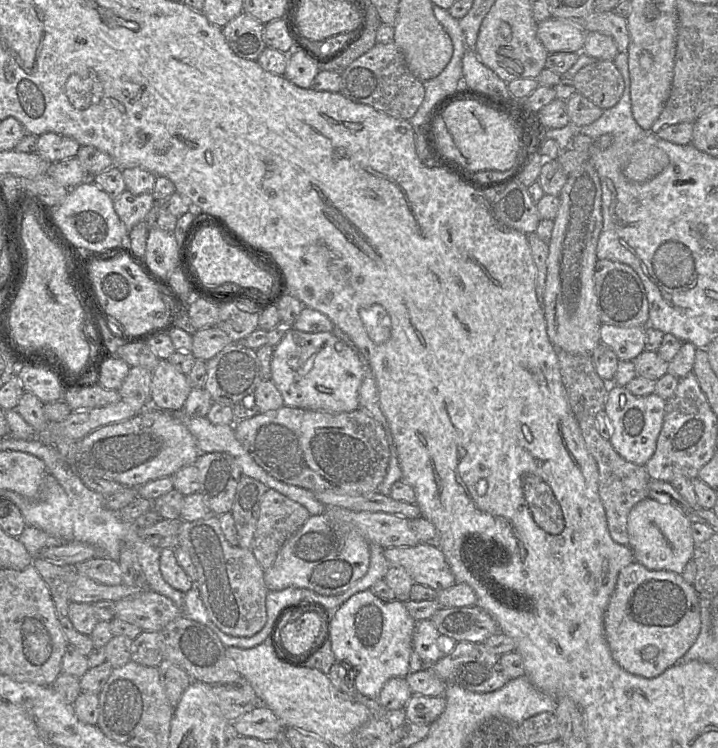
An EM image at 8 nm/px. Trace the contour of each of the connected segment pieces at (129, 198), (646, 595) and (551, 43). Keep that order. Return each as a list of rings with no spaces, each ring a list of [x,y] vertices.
[[[128,190],[114,200],[114,210],[127,227],[128,234],[134,226],[145,220],[154,202],[152,193],[134,195]]]
[[[634,561],[619,572],[604,614],[605,637],[614,660],[627,672],[654,678],[677,664],[701,631],[701,598],[681,574],[649,570]]]
[[[549,18],[537,24],[537,37],[548,51],[580,53],[586,32],[571,21]]]

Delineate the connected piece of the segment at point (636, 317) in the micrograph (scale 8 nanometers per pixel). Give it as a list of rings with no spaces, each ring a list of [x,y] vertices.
[[[598,259],[594,281],[601,324],[607,323],[619,327],[649,325],[649,306],[645,289],[638,274],[630,266],[608,259]]]

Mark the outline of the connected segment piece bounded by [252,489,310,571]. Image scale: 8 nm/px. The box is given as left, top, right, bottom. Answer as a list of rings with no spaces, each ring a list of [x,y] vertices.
[[[273,489],[265,492],[261,500],[259,518],[252,540],[252,552],[264,571],[272,566],[281,547],[303,526],[309,516],[308,510],[301,504]]]

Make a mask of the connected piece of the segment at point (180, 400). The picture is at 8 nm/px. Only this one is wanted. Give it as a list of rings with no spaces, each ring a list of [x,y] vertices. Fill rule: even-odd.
[[[160,359],[152,372],[150,405],[164,411],[181,410],[191,389],[186,374],[168,360]]]

